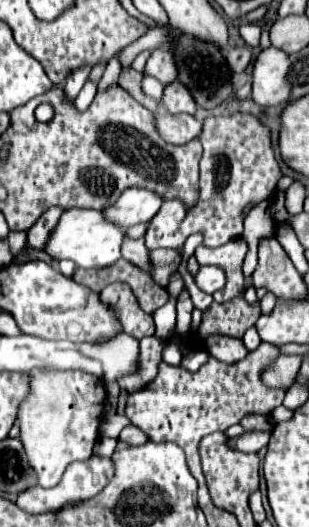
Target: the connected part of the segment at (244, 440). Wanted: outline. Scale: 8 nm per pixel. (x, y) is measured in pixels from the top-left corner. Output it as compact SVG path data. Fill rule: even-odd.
M252 431L228 439L228 447L240 453L258 453L262 447L268 445L268 439L270 439L270 431Z

